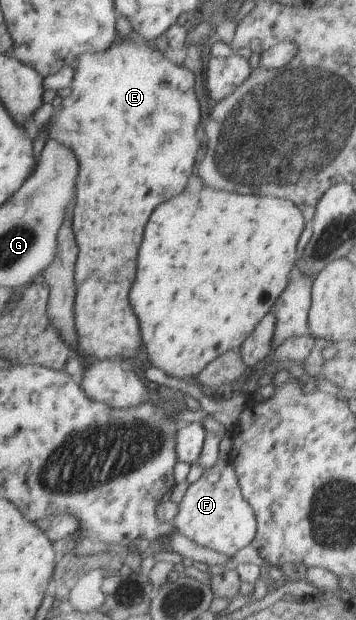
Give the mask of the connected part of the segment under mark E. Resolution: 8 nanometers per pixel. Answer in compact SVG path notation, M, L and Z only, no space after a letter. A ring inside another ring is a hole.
M133 35L113 44L100 53L86 53L79 56L74 67L76 73L72 80L72 95L68 105L54 111L53 126L48 137L57 138L67 145L80 161L80 173L76 183L76 207L74 207L74 235L80 247L76 265L75 329L78 348L70 349L65 363L65 372L80 383L85 364L94 360L117 358L128 361L142 351L142 337L138 329L138 319L130 309L128 291L136 275L136 257L142 243L142 231L150 219L156 205L182 193L190 173L194 171L196 153L200 143L196 139L200 123L200 107L194 93L194 73L185 67L168 60L158 49L152 48ZM110 325L112 335L100 335L100 329Z

